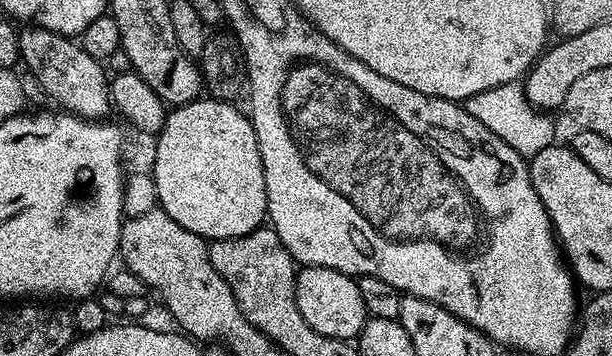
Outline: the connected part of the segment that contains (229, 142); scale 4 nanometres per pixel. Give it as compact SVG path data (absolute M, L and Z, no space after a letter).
M198 97L194 99L192 103L182 103L174 106L172 110L166 114L165 124L163 125L161 134L156 136L157 152L155 153L155 161L151 174L155 181L157 202L160 210L166 211L172 219L179 221L179 225L183 225L183 229L191 229L191 233L201 236L201 238L206 241L212 241L214 239L234 239L235 237L250 235L256 227L260 227L266 222L267 212L269 210L267 185L265 184L265 174L263 173L263 161L259 153L255 129L253 128L250 116L246 114L246 112L244 115L239 108L233 106L237 105L212 97Z

